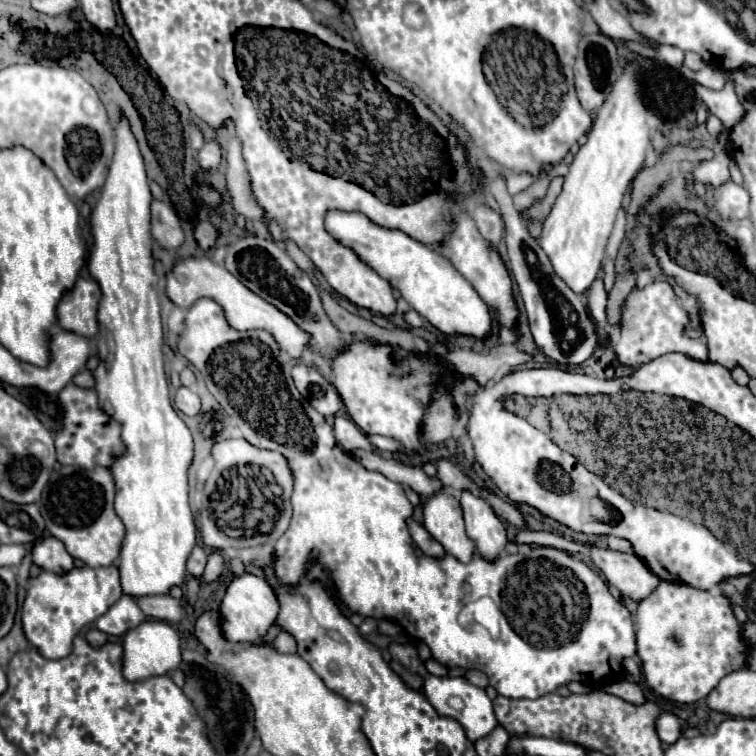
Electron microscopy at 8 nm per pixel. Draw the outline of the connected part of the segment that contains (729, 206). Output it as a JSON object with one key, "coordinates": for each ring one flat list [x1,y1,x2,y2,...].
{"coordinates":[[728,181,718,189,720,197,716,201,716,209,722,217,734,217,734,219,744,219,748,215,748,205,750,205,750,195,746,193,744,187]]}

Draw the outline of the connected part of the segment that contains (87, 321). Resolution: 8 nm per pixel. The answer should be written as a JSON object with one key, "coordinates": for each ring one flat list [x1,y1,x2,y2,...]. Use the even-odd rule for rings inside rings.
{"coordinates":[[80,277,76,281,76,289,60,301,58,309,58,323,62,329,80,333,82,337,92,339,98,333,98,301,102,297,102,291,94,279]]}

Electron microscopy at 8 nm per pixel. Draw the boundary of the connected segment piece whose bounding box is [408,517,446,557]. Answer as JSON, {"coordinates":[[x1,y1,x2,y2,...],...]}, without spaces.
{"coordinates":[[414,517,408,519,408,529,410,529,410,535,414,539,414,543,422,549,424,555,430,555,430,557,442,557,446,551,444,547,426,531,426,527,422,523,418,523]]}

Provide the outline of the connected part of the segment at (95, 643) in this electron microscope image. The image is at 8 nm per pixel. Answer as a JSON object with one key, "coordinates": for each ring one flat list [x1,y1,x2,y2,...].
{"coordinates":[[90,629,90,631,86,631,84,639,86,639,92,647,102,647,102,645,108,643,108,635,106,635,106,633,100,633,98,629]]}

